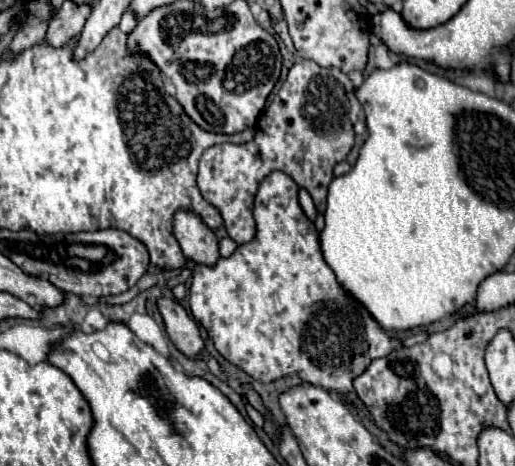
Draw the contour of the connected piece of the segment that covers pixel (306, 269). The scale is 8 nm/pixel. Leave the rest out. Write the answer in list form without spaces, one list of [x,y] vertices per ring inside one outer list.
[[[271,172],[259,186],[259,192],[255,196],[255,222],[257,222],[257,232],[253,236],[251,242],[247,244],[239,244],[237,250],[229,256],[229,258],[219,258],[213,266],[205,266],[205,264],[195,264],[193,268],[193,280],[191,280],[191,288],[189,288],[189,308],[191,308],[191,314],[193,318],[207,330],[209,338],[213,340],[217,352],[227,360],[231,362],[233,366],[241,368],[243,372],[247,372],[251,378],[259,380],[259,382],[271,382],[271,380],[279,380],[279,378],[301,378],[303,382],[311,382],[313,386],[321,386],[329,392],[339,392],[343,396],[345,402],[351,402],[355,404],[357,408],[365,410],[365,404],[357,398],[355,390],[353,390],[353,378],[357,378],[359,374],[365,372],[365,368],[369,366],[369,362],[377,360],[377,358],[383,358],[385,354],[393,352],[395,348],[401,348],[403,346],[403,340],[389,332],[389,330],[383,330],[377,320],[365,310],[365,306],[361,306],[361,302],[357,302],[349,292],[343,290],[343,286],[337,282],[333,270],[327,266],[327,262],[323,260],[323,252],[321,252],[321,246],[319,246],[319,234],[315,230],[315,224],[305,216],[305,212],[301,210],[299,206],[299,200],[297,200],[297,192],[299,192],[299,186],[293,182],[293,178],[289,178],[285,172]]]

